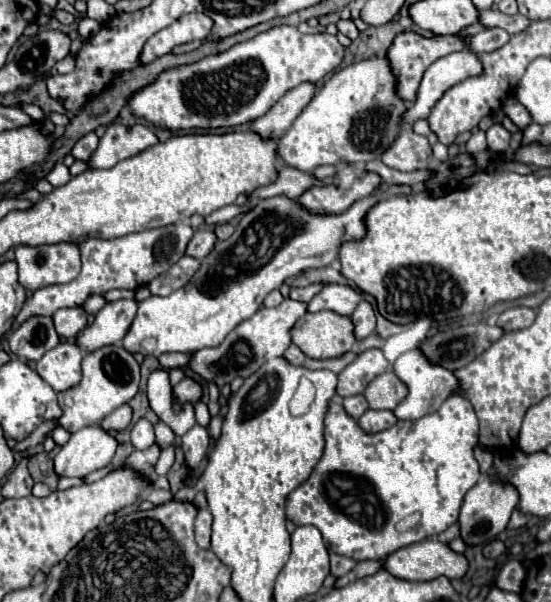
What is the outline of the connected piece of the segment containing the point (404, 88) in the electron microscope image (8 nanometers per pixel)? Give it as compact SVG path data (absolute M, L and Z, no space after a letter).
M412 31L400 33L400 35L392 41L392 45L390 45L388 53L386 53L386 59L388 59L388 63L390 63L390 69L392 69L394 77L396 77L396 95L398 95L400 99L404 99L404 101L414 101L416 89L418 89L418 85L420 85L420 81L422 81L422 73L424 73L436 59L440 59L440 57L444 57L444 55L448 55L448 53L454 53L454 51L462 51L462 49L464 49L464 41L462 41L460 37L456 37L456 35L442 35L442 37L426 39L426 37L418 35L418 33L412 33Z

